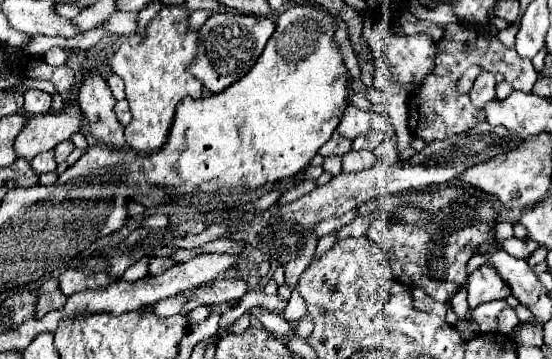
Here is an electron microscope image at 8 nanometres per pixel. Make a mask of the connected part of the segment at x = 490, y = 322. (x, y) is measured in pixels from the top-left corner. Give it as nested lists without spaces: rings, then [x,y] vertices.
[[[496,300],[496,302],[486,302],[480,304],[480,308],[474,308],[470,312],[470,318],[480,324],[482,332],[496,332],[498,330],[498,314],[506,308],[506,300]]]

